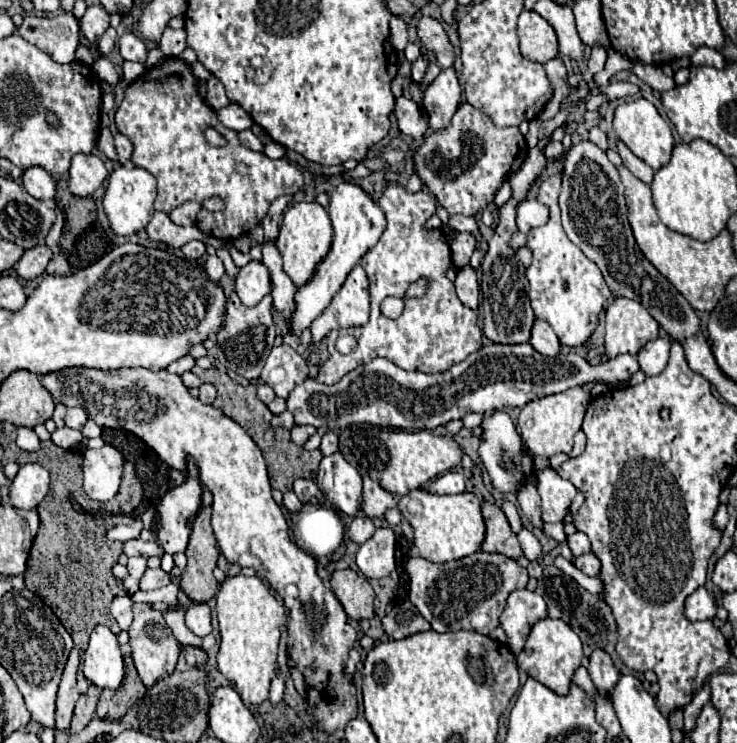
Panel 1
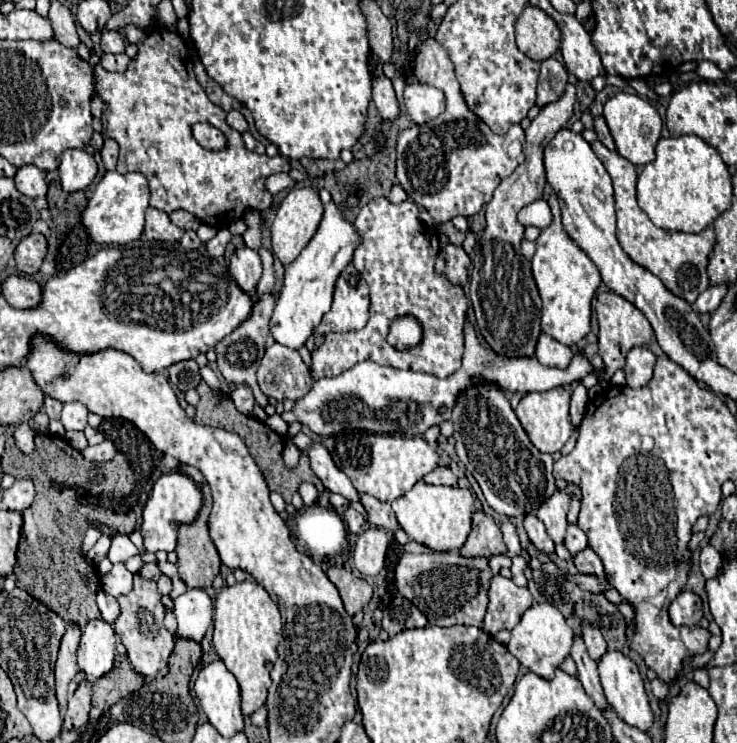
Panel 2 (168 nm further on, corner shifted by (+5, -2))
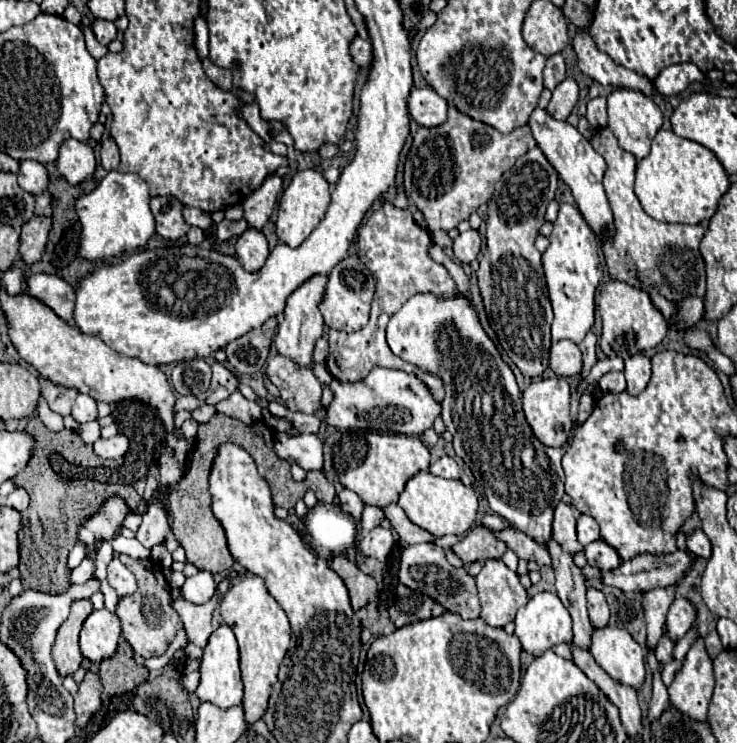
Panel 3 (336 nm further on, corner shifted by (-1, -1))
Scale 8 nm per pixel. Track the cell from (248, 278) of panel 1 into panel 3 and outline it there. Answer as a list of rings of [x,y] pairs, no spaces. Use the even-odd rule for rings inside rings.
[[[250,227],[236,241],[236,255],[244,269],[260,269],[268,257],[268,241],[262,231]]]

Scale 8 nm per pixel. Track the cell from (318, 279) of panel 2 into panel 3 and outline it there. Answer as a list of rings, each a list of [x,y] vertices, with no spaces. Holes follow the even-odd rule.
[[[312,277],[310,281],[306,281],[304,285],[300,285],[286,303],[284,309],[284,321],[280,321],[278,325],[278,333],[274,339],[276,351],[284,357],[288,357],[290,361],[294,361],[296,365],[302,367],[312,367],[314,363],[314,345],[316,341],[322,337],[322,329],[324,329],[324,319],[318,311],[318,301],[322,301],[322,289],[326,287],[326,277]]]

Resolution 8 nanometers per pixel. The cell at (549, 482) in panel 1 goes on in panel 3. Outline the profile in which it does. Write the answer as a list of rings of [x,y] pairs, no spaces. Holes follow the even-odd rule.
[[[558,503],[556,511],[554,511],[554,541],[560,543],[560,547],[570,553],[576,555],[580,551],[584,551],[584,547],[578,543],[576,539],[576,513],[570,505],[566,503]]]

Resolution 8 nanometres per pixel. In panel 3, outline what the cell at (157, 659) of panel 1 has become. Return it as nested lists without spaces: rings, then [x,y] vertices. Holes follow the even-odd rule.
[[[124,553],[120,555],[120,561],[138,579],[136,593],[128,595],[128,597],[122,597],[118,607],[116,607],[116,615],[118,615],[118,619],[122,621],[122,627],[124,627],[124,639],[132,645],[134,653],[142,655],[144,659],[162,655],[168,649],[168,645],[172,643],[172,639],[176,637],[178,629],[182,627],[180,615],[172,607],[170,587],[168,587],[164,575],[162,575],[162,569],[154,559],[132,559]]]

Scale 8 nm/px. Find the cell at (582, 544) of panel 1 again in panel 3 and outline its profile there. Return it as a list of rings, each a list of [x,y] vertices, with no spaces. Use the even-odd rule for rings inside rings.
[[[580,515],[578,517],[578,541],[582,545],[588,545],[592,541],[600,539],[600,527],[590,515]]]

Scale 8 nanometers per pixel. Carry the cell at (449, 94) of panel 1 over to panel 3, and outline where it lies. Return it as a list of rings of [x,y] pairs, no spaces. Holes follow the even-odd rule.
[[[430,87],[410,91],[408,111],[420,127],[430,129],[442,125],[446,121],[446,109],[448,103],[442,101],[442,97],[438,97],[438,93],[434,93]]]

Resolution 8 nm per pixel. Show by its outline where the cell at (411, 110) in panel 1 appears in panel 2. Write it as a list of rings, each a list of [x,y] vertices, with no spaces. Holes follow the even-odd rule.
[[[372,56],[372,72],[374,72],[374,90],[372,90],[372,100],[382,116],[382,120],[398,120],[400,118],[400,106],[392,88],[392,82],[384,76],[382,72],[382,62],[378,60],[378,56]]]

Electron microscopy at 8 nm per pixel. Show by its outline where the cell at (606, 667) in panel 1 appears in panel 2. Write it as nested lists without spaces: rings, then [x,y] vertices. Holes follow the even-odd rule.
[[[584,624],[584,626],[582,626],[582,638],[584,638],[586,650],[588,650],[588,654],[590,654],[590,658],[592,658],[594,662],[598,662],[598,660],[608,652],[608,646],[606,646],[606,642],[604,642],[600,630],[596,630],[596,628]]]

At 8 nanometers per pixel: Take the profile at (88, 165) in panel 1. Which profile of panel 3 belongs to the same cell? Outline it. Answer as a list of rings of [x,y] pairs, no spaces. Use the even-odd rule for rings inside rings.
[[[78,139],[64,141],[58,151],[56,169],[72,185],[78,185],[84,179],[90,179],[96,169],[96,157],[92,147]]]

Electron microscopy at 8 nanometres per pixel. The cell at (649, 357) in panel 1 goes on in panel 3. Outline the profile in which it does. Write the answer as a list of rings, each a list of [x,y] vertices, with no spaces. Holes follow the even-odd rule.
[[[634,355],[634,357],[626,359],[626,369],[624,369],[626,383],[628,383],[626,393],[640,395],[650,381],[650,373],[652,373],[652,365],[646,355]]]

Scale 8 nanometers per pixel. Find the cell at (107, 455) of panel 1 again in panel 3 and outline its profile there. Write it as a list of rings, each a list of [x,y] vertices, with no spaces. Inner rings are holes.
[[[122,433],[110,439],[98,439],[94,443],[94,451],[100,457],[122,457],[128,451],[128,439]]]

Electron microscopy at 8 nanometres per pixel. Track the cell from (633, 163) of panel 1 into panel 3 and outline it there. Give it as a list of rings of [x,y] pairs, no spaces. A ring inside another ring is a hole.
[[[594,97],[588,101],[588,113],[586,119],[590,121],[590,125],[594,129],[604,129],[608,123],[608,115],[606,115],[606,97]]]

